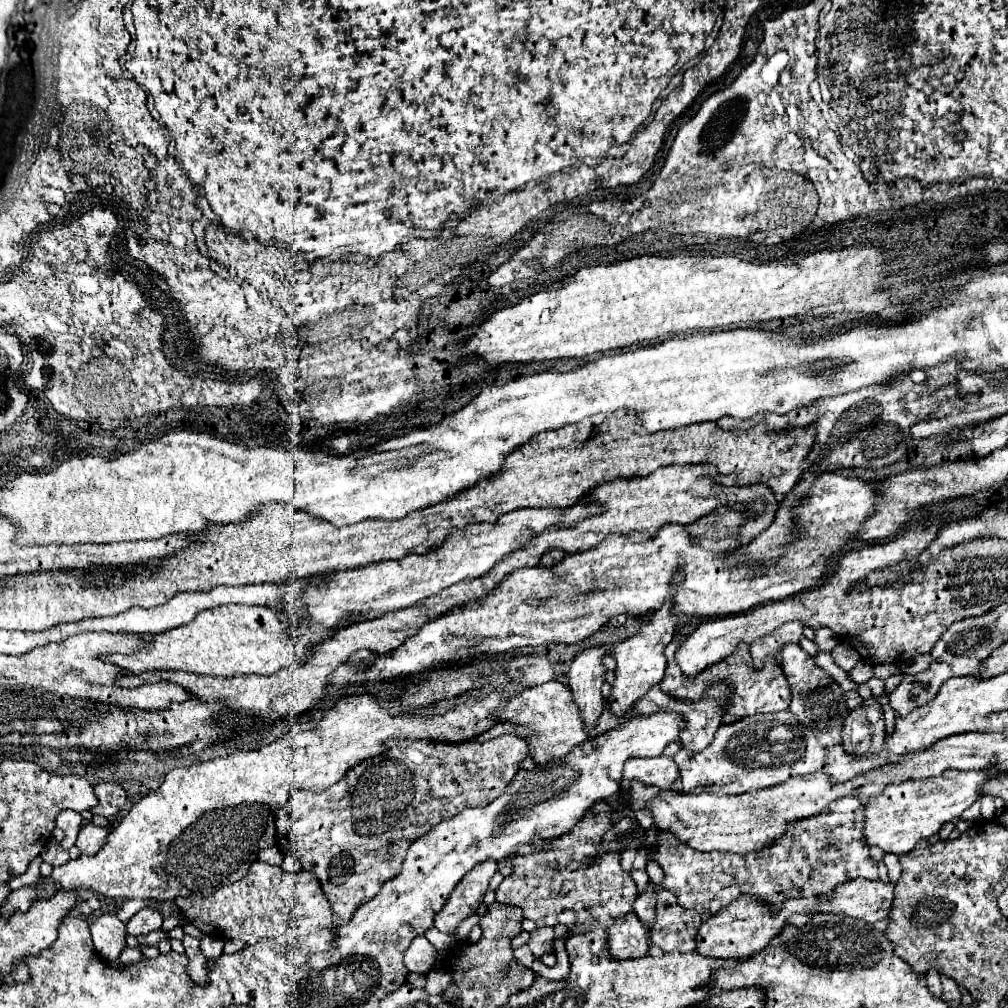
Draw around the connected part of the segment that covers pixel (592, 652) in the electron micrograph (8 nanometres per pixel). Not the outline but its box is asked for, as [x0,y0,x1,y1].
[568,646,606,730]

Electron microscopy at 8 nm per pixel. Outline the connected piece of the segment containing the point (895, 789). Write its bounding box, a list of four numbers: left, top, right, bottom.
[864,768,998,854]

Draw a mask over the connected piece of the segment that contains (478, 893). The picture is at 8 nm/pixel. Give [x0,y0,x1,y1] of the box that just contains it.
[434,858,496,934]

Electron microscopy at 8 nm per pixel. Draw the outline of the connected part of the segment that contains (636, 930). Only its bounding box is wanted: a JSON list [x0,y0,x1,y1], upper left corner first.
[608,910,648,960]

